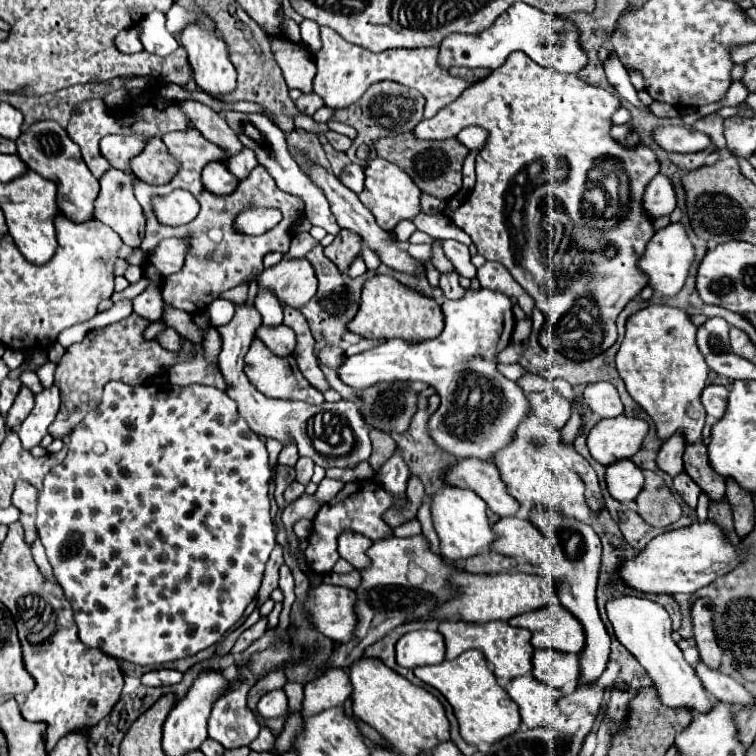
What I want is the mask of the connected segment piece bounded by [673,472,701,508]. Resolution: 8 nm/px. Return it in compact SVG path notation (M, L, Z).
M685 472L677 474L677 478L673 478L673 486L691 508L697 506L697 496L699 496L701 488L693 482L693 478L689 478L689 474L685 474Z

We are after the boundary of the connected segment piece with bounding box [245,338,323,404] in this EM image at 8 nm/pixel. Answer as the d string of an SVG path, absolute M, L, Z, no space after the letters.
M259 338L253 340L247 356L245 356L245 374L249 378L249 382L267 398L303 398L303 402L307 404L321 404L323 396L319 390L315 390L305 376L299 372L297 362L293 356L277 356L273 354Z

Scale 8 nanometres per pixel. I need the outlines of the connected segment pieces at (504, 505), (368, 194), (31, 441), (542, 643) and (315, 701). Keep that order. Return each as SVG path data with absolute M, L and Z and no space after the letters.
M459 460L459 464L455 464L445 476L445 484L471 488L485 500L489 510L499 516L515 516L519 510L519 502L509 494L509 490L505 490L501 474L491 462Z
M371 160L365 166L365 190L359 194L359 200L371 210L377 224L383 230L393 230L401 220L413 220L419 214L419 196L421 190L413 184L407 174L387 174L371 170Z
M57 386L47 388L35 396L35 408L31 410L31 414L23 420L23 424L19 428L19 440L25 450L31 450L41 444L43 436L47 434L49 424L53 422L53 418L59 412L59 404L61 404L61 400L59 400Z
M547 604L533 612L525 612L509 620L511 626L531 630L535 648L553 648L559 652L581 654L585 646L585 630L569 610L561 604Z
M327 666L327 670L321 676L305 684L301 714L309 716L319 714L321 710L343 706L349 694L351 694L351 682L347 672Z

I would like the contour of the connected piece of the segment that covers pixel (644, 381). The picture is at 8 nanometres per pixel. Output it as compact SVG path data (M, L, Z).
M649 304L647 308L629 316L625 324L625 338L617 352L617 370L631 398L653 418L657 426L657 436L661 440L667 440L677 430L683 430L687 442L701 440L701 428L705 424L705 408L701 406L701 390L707 386L709 366L703 354L697 350L695 332L697 332L697 326L691 322L691 316L687 316L685 310L667 306L667 304Z

